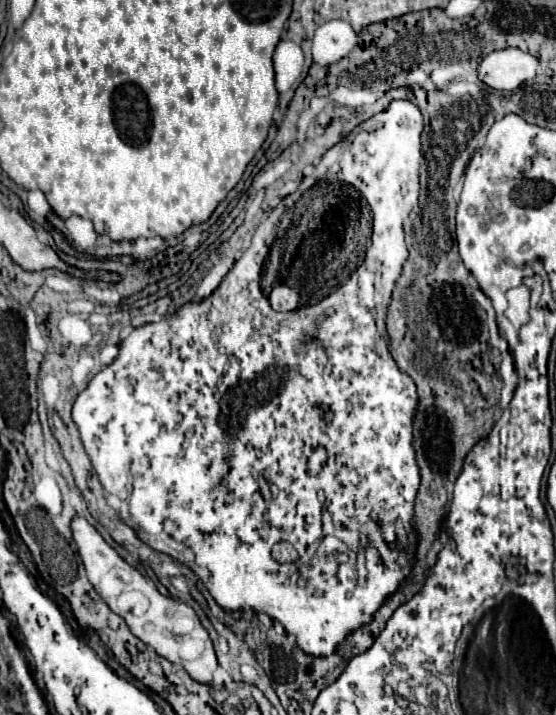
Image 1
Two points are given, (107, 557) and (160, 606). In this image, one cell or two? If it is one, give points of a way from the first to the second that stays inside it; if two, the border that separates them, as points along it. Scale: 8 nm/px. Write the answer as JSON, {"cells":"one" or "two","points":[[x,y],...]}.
{"cells":"one","points":[[135,576]]}

